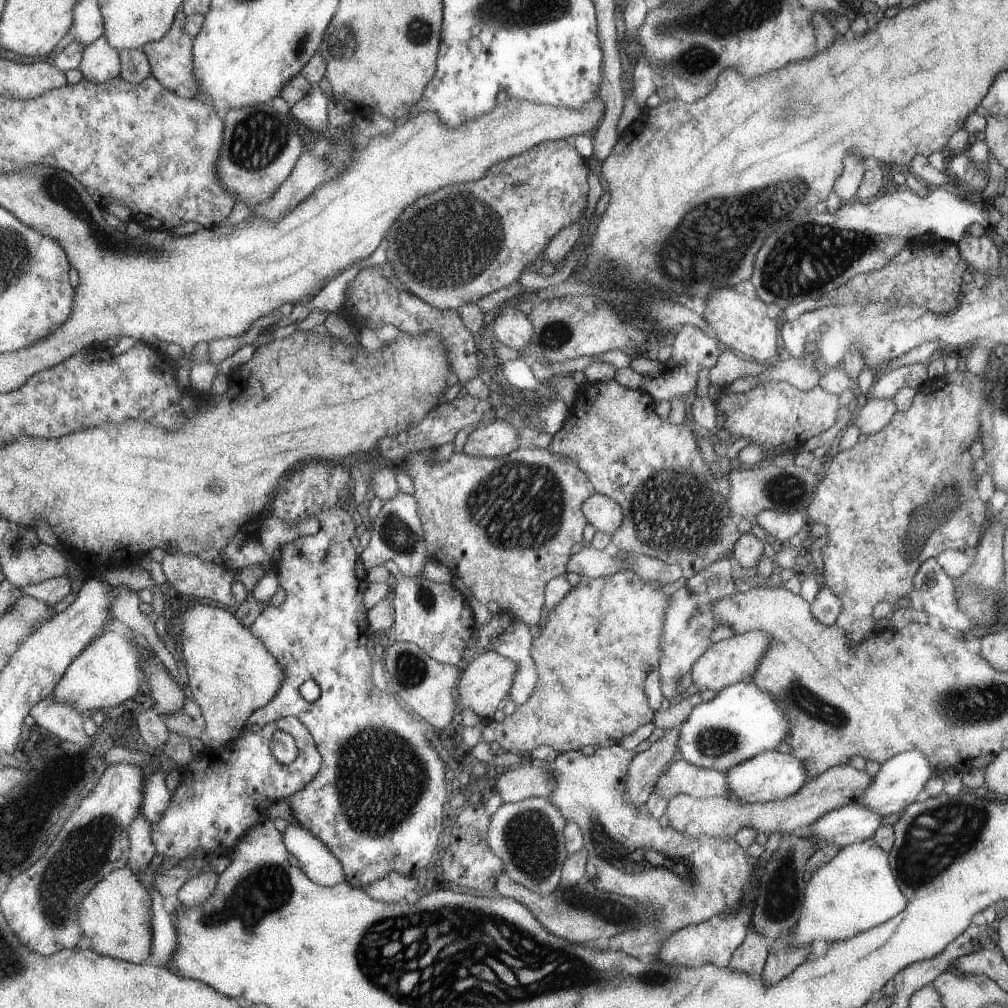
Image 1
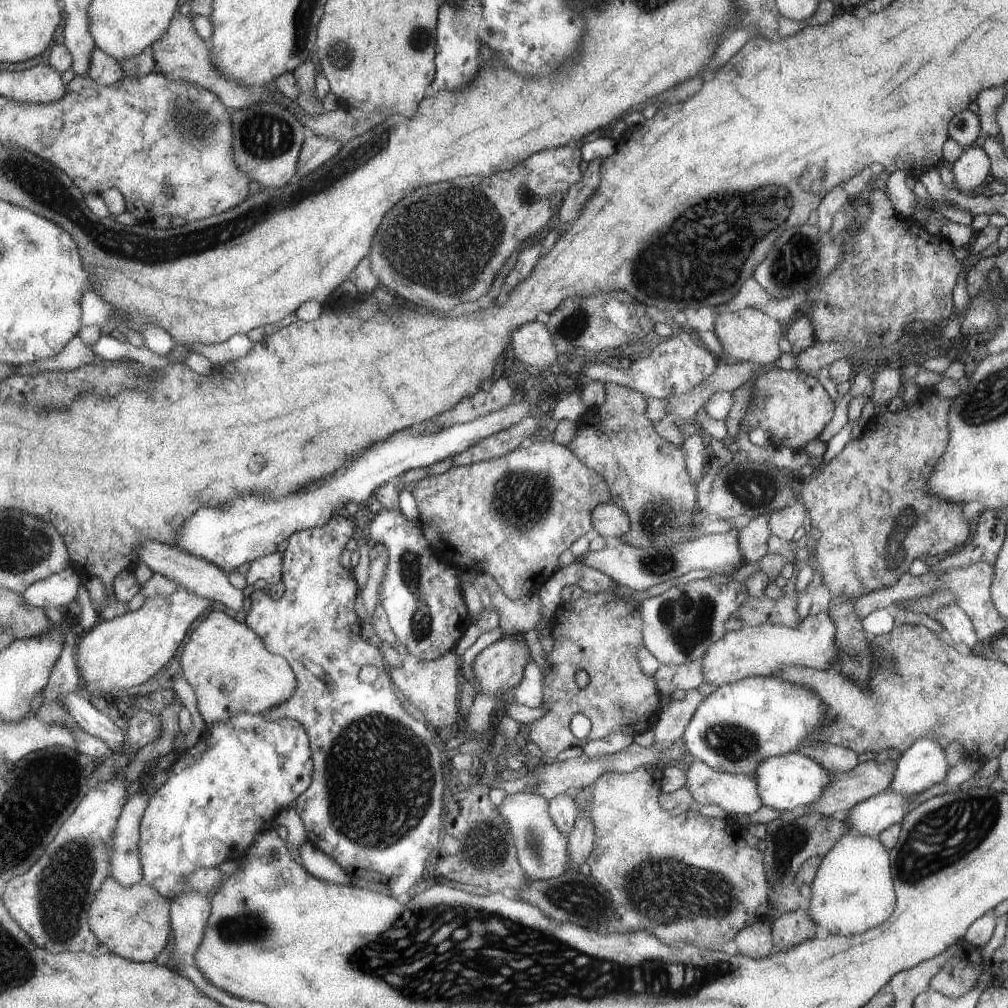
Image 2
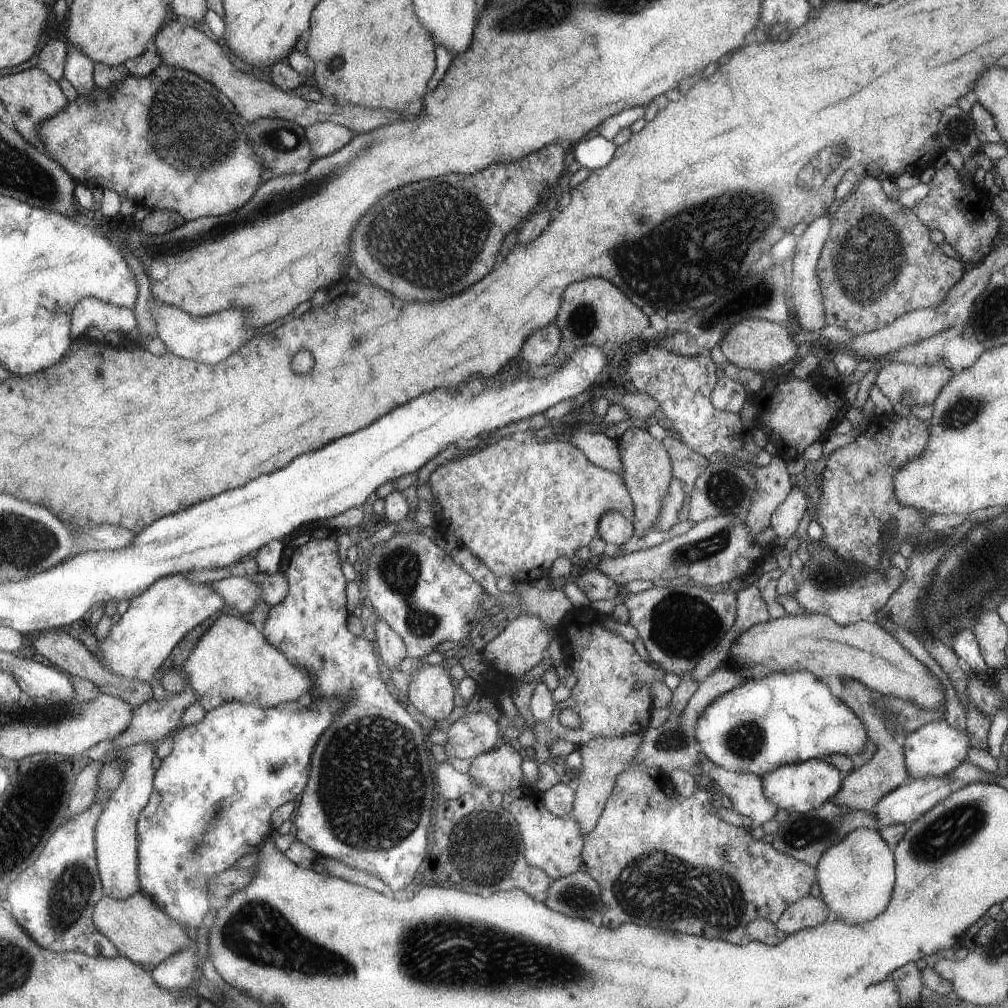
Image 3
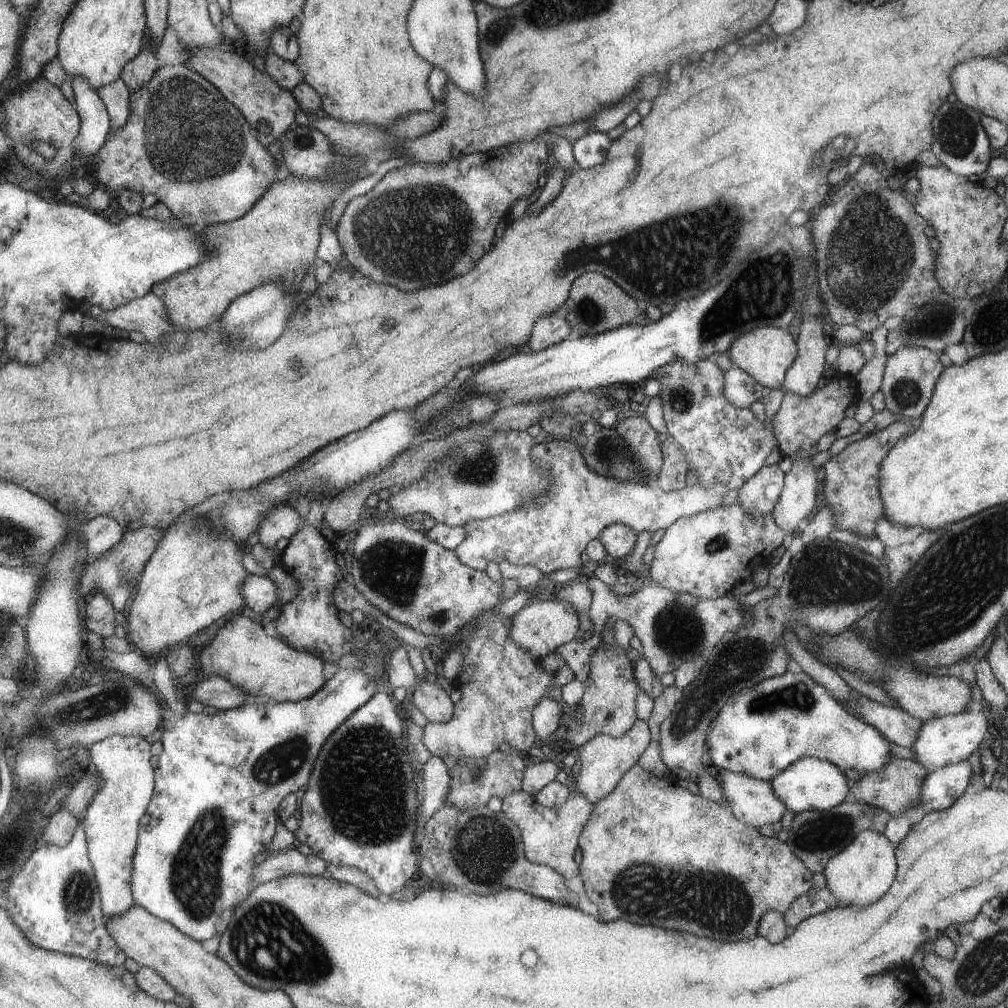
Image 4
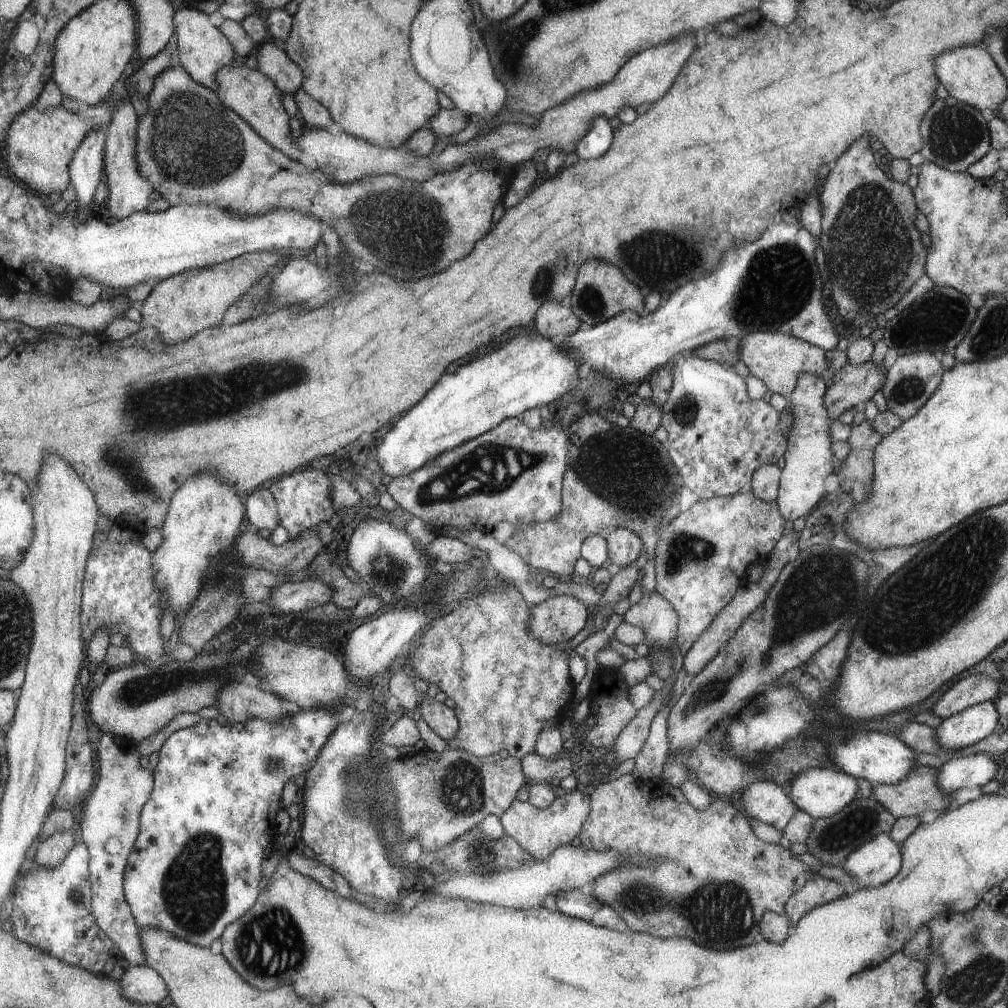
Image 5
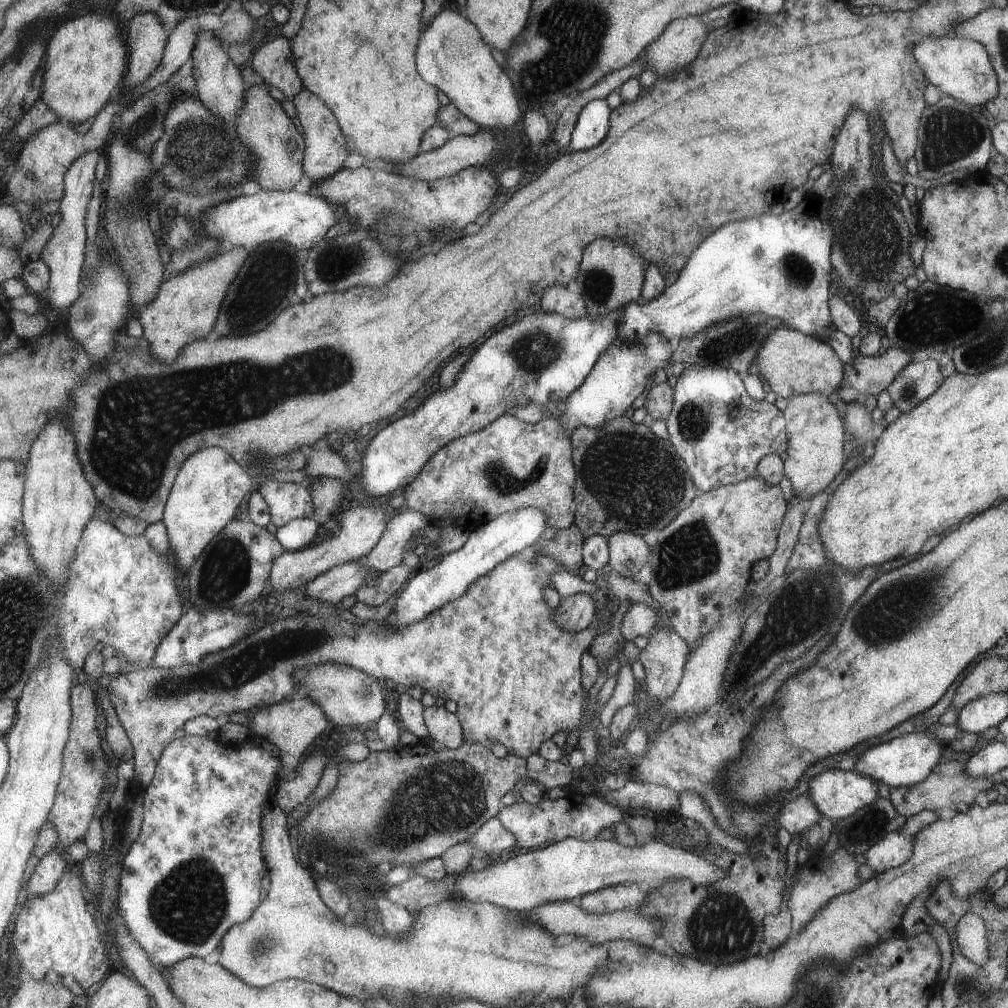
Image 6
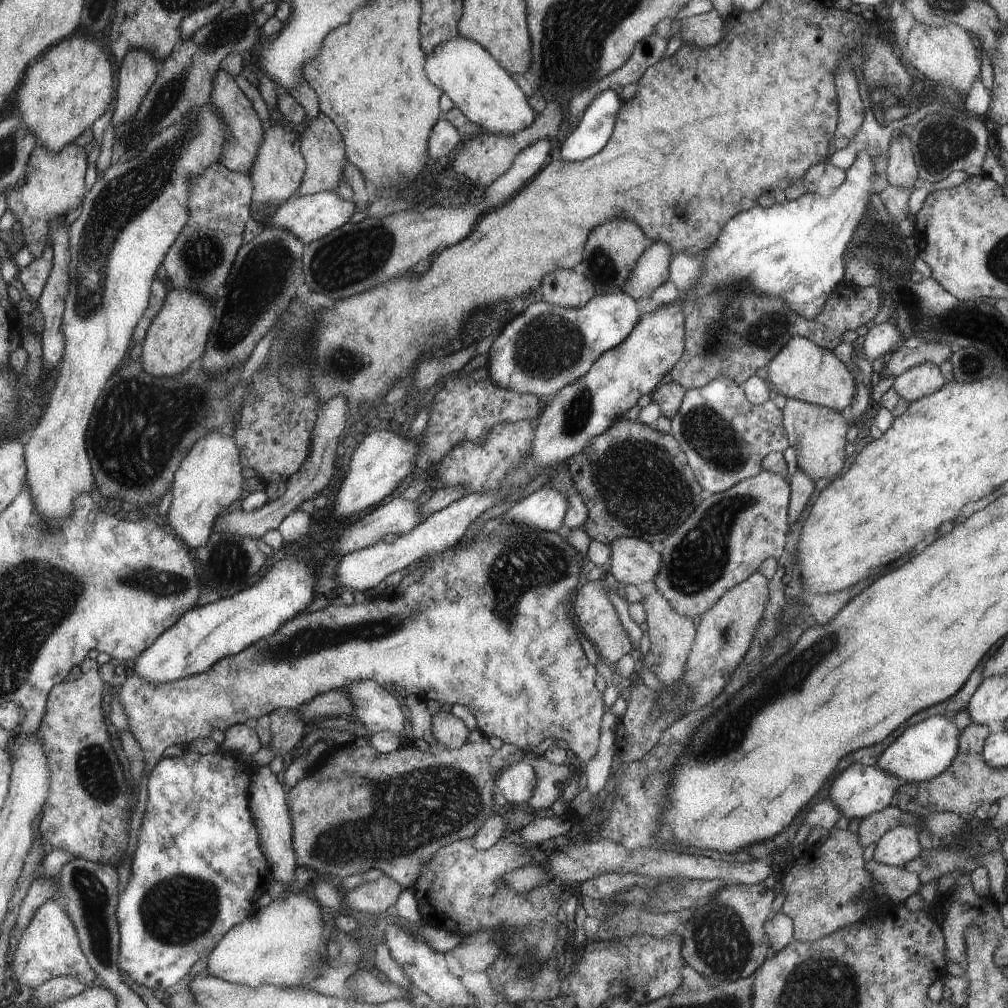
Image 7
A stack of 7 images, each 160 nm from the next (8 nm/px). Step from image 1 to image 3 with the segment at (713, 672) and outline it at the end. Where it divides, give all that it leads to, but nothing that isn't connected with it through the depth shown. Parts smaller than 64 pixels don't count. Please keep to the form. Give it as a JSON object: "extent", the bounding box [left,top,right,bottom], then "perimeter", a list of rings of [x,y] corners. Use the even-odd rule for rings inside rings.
{"extent":[723,613,944,709],"perimeter":[[[803,613],[800,615],[783,615],[776,619],[769,618],[764,623],[757,623],[736,636],[731,643],[723,662],[730,662],[731,670],[744,679],[760,679],[769,673],[792,673],[809,671],[822,679],[837,675],[849,677],[860,682],[875,694],[894,696],[924,709],[935,709],[944,704],[943,687],[938,679],[909,651],[870,619],[857,621],[850,625],[838,625],[825,615]]]}

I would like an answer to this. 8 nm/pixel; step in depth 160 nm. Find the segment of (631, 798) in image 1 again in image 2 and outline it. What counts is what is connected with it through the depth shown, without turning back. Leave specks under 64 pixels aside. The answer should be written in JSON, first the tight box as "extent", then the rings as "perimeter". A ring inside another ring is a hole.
{"extent":[651,689,703,751],"perimeter":[[[689,689],[685,691],[683,700],[670,700],[667,708],[661,709],[657,724],[651,728],[654,737],[652,746],[658,751],[668,751],[676,740],[682,738],[685,725],[703,699],[697,689]]]}

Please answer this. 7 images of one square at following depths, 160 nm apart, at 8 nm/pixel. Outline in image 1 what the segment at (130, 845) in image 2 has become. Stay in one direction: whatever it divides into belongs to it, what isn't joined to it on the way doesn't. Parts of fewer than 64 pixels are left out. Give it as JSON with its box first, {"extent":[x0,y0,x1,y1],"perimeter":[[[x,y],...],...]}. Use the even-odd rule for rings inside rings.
{"extent":[129,814,156,874],"perimeter":[[[140,814],[129,827],[129,836],[132,839],[130,846],[130,869],[135,874],[142,873],[147,864],[156,860],[156,847],[152,841],[152,824]]]}

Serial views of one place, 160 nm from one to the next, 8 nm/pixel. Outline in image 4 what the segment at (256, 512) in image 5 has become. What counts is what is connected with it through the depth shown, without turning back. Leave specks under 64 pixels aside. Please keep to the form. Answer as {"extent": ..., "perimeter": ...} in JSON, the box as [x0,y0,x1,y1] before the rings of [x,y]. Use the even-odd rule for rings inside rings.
{"extent":[257,507,304,558],"perimeter":[[[274,507],[260,522],[260,529],[257,530],[259,536],[258,541],[266,547],[268,551],[272,552],[272,557],[278,558],[279,552],[276,549],[275,543],[279,538],[283,537],[288,539],[292,534],[295,534],[296,529],[304,524],[304,520],[293,512],[291,508]]]}

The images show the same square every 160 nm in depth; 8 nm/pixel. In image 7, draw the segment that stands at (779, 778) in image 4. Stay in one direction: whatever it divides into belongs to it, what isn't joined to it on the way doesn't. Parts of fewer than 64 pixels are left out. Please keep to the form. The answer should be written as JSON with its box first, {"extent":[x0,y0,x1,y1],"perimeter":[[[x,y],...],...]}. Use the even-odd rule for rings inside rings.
{"extent":[828,764,906,818],"perimeter":[[[853,764],[843,770],[833,782],[828,790],[828,799],[839,808],[841,815],[852,818],[865,818],[868,814],[881,812],[887,805],[891,796],[897,793],[900,786],[906,780],[897,778],[895,775],[889,774],[887,771],[882,771],[875,766],[863,766]]]}

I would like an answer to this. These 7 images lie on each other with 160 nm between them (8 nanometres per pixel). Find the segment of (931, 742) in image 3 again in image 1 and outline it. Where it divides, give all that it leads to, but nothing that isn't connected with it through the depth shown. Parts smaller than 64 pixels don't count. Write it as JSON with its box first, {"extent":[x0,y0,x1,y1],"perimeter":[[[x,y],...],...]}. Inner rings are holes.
{"extent":[853,751,935,816],"perimeter":[[[905,751],[897,753],[895,757],[880,764],[879,770],[873,776],[871,784],[861,793],[860,797],[853,800],[853,804],[867,807],[878,815],[887,816],[901,812],[907,805],[911,805],[915,796],[919,794],[925,782],[935,775],[928,758],[921,751]]]}

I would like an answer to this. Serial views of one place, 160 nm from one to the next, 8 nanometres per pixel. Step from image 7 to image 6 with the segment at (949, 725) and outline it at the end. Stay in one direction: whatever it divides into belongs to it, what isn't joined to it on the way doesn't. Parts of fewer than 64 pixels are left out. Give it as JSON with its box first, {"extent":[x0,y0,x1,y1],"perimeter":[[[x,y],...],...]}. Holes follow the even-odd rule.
{"extent":[853,731,943,788],"perimeter":[[[917,731],[899,735],[889,742],[873,746],[871,750],[865,750],[863,756],[857,760],[853,771],[872,778],[877,783],[886,784],[889,788],[916,785],[938,764],[937,759],[942,751],[943,744],[940,740],[927,732]]]}

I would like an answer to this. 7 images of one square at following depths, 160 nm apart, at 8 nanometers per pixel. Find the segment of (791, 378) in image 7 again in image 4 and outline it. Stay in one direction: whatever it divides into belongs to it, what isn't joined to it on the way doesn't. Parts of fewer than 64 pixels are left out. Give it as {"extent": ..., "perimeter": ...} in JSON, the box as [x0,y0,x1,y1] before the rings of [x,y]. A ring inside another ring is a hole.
{"extent":[725,327,795,390],"perimeter":[[[761,327],[749,330],[748,333],[741,333],[725,353],[733,366],[752,376],[762,387],[775,390],[783,386],[785,368],[792,365],[793,352],[795,352],[795,340],[785,332],[785,329]]]}

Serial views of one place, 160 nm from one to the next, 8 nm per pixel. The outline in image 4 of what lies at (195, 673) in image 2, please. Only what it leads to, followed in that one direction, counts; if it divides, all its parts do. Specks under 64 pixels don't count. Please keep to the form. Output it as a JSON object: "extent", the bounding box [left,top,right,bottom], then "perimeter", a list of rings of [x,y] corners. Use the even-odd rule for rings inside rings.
{"extent":[199,616,324,702],"perimeter":[[[233,616],[199,654],[200,669],[207,674],[227,679],[238,686],[250,699],[269,696],[272,702],[300,701],[311,697],[324,684],[321,669],[323,661],[308,652],[293,647],[267,635],[266,626],[243,616]]]}

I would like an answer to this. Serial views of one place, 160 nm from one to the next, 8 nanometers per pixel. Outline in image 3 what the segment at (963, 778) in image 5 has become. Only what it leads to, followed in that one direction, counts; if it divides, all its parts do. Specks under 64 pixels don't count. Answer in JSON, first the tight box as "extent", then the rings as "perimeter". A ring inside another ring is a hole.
{"extent":[873,775,953,829],"perimeter":[[[949,775],[935,778],[910,779],[899,785],[891,793],[882,796],[873,810],[875,829],[887,825],[910,824],[916,821],[936,802],[943,801],[953,790],[953,780]]]}

